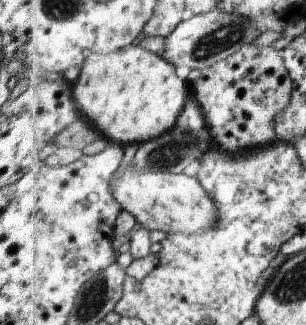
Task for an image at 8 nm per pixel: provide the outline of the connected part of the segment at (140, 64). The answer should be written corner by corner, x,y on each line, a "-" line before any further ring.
141,44
109,55
88,56
73,87
81,116
93,123
107,141
122,146
139,146
169,132
192,94
191,84
177,76
173,63

